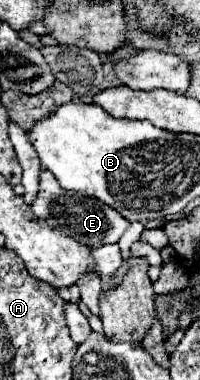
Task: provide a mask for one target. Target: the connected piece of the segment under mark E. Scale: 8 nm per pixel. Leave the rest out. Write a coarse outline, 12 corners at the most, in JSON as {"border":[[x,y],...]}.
{"border":[[48,171],[32,213],[92,249],[130,223],[94,197],[62,189]]}

